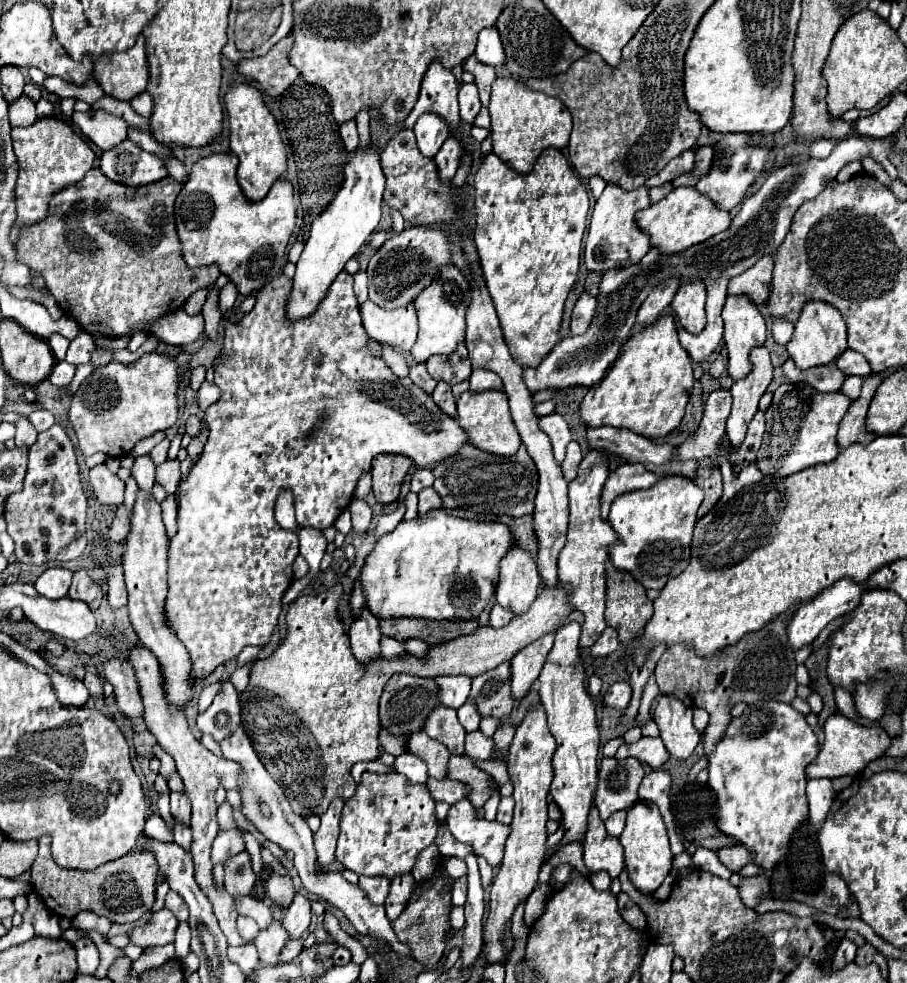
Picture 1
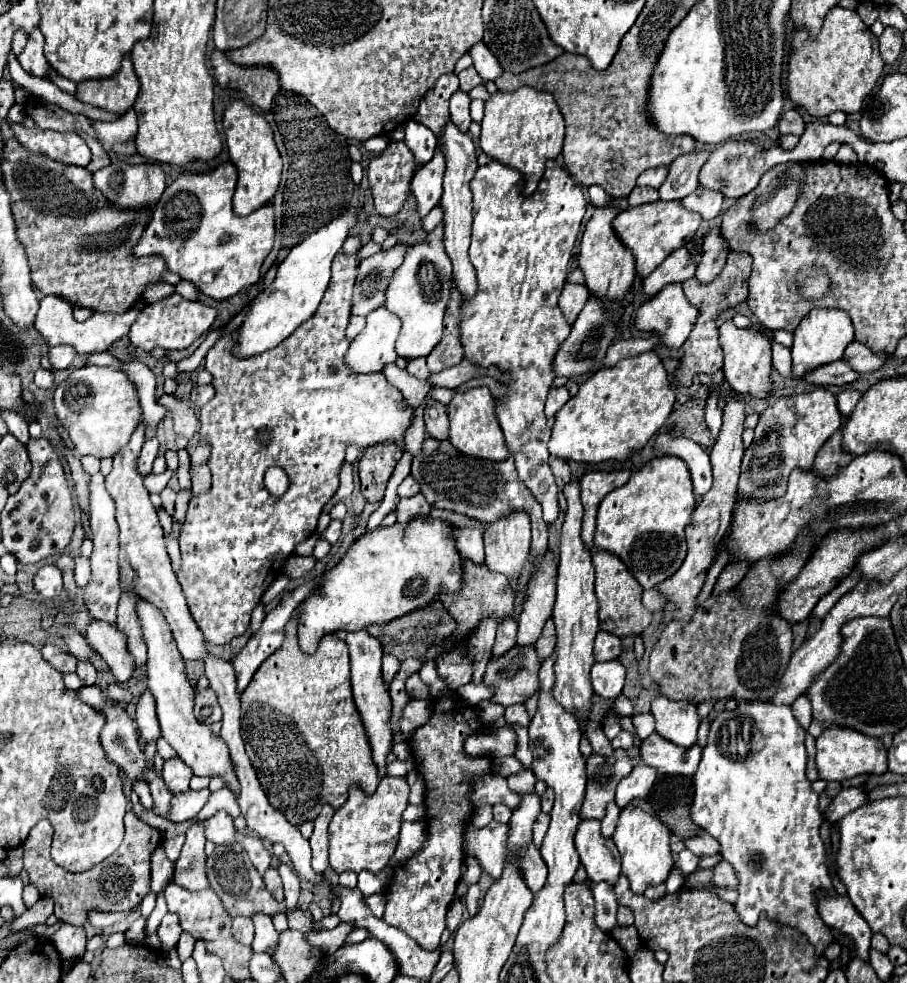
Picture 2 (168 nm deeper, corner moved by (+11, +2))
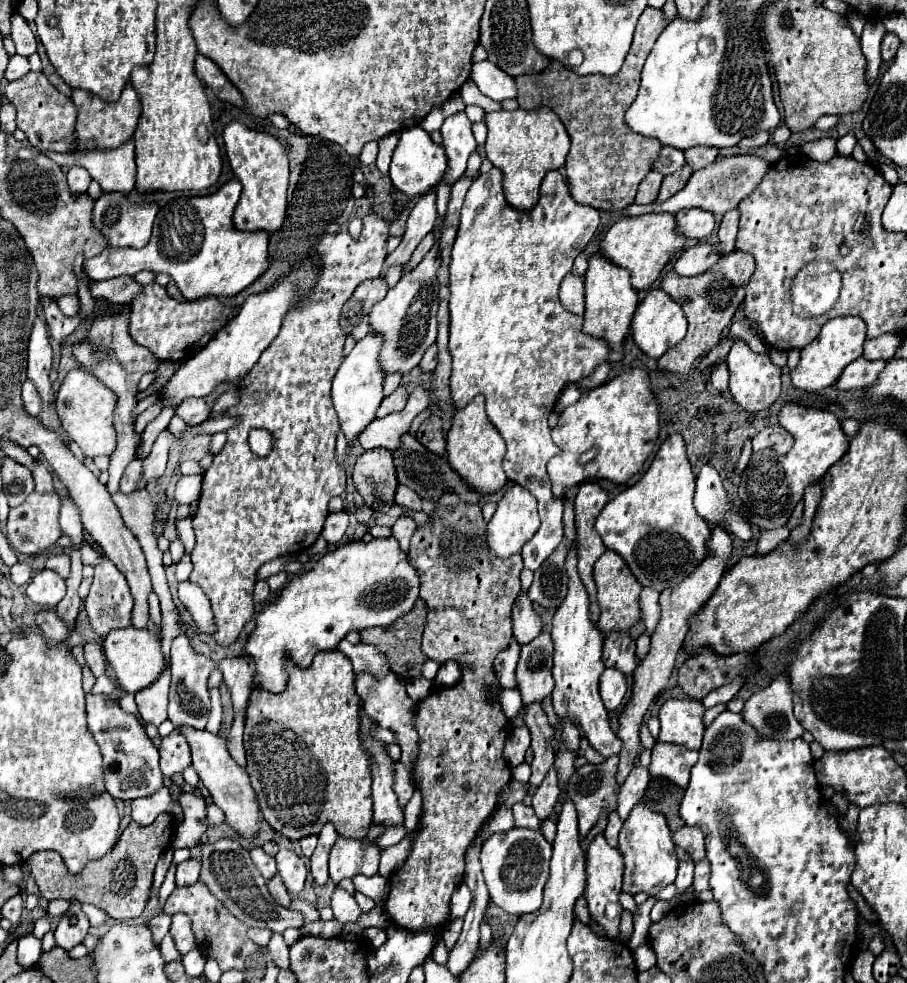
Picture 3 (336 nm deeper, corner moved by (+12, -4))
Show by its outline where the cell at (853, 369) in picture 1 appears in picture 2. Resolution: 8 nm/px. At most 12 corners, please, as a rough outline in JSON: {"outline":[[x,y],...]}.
{"outline":[[857,341],[843,357],[857,373],[877,371],[885,361]]}

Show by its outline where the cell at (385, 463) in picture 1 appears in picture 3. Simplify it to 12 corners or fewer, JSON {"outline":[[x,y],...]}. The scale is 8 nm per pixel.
{"outline":[[364,451],[352,479],[364,503],[386,513],[398,487],[392,451]]}

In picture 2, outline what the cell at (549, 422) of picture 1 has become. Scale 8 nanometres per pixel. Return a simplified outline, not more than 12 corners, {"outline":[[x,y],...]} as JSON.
{"outline":[[549,165],[531,197],[471,179],[459,339],[507,375],[495,417],[519,479],[559,517],[543,413],[569,337],[557,299],[585,217]]}

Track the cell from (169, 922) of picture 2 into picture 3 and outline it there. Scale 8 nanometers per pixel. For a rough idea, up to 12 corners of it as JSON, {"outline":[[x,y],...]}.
{"outline":[[172,917],[170,935],[176,949],[186,955],[196,941],[192,939],[190,919]]}

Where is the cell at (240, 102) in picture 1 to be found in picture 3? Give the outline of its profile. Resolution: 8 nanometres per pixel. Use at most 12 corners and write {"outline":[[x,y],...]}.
{"outline":[[240,121],[224,129],[240,231],[284,221],[288,157]]}

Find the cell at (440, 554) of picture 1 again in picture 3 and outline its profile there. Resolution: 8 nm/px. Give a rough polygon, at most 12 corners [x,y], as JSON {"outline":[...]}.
{"outline":[[394,537],[350,541],[262,607],[244,653],[286,687],[348,631],[388,627],[420,577]]}

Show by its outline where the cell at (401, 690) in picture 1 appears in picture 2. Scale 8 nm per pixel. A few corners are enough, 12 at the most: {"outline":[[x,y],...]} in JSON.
{"outline":[[393,655],[383,657],[383,679],[387,685],[399,669]]}

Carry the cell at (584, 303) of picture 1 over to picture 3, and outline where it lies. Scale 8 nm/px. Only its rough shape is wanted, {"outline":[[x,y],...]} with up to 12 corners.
{"outline":[[568,273],[560,303],[574,315],[584,313],[584,279]]}

